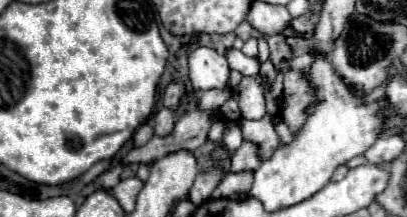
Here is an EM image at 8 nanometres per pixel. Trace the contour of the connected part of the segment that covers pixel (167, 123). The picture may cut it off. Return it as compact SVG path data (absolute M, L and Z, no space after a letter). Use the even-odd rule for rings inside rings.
M163 107L155 113L155 135L167 137L173 131L173 125L175 125L175 113L173 111Z

